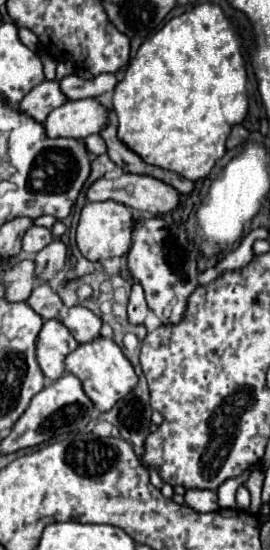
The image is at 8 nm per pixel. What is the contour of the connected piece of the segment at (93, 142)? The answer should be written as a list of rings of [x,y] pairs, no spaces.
[[[88,135],[88,137],[84,139],[84,143],[86,143],[86,147],[88,147],[88,151],[90,151],[92,155],[102,155],[102,153],[106,153],[106,143],[104,143],[104,139],[102,139],[100,135]]]

